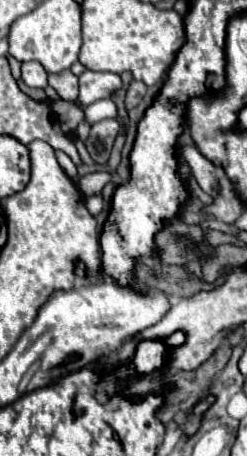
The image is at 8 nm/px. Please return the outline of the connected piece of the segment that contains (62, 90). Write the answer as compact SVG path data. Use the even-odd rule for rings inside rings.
M62 71L62 75L48 75L48 85L54 87L66 101L74 101L78 97L78 77L72 75L72 71Z

